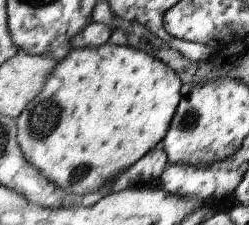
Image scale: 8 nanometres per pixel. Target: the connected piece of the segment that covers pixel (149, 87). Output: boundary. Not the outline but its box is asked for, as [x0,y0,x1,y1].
[16,42,182,196]

